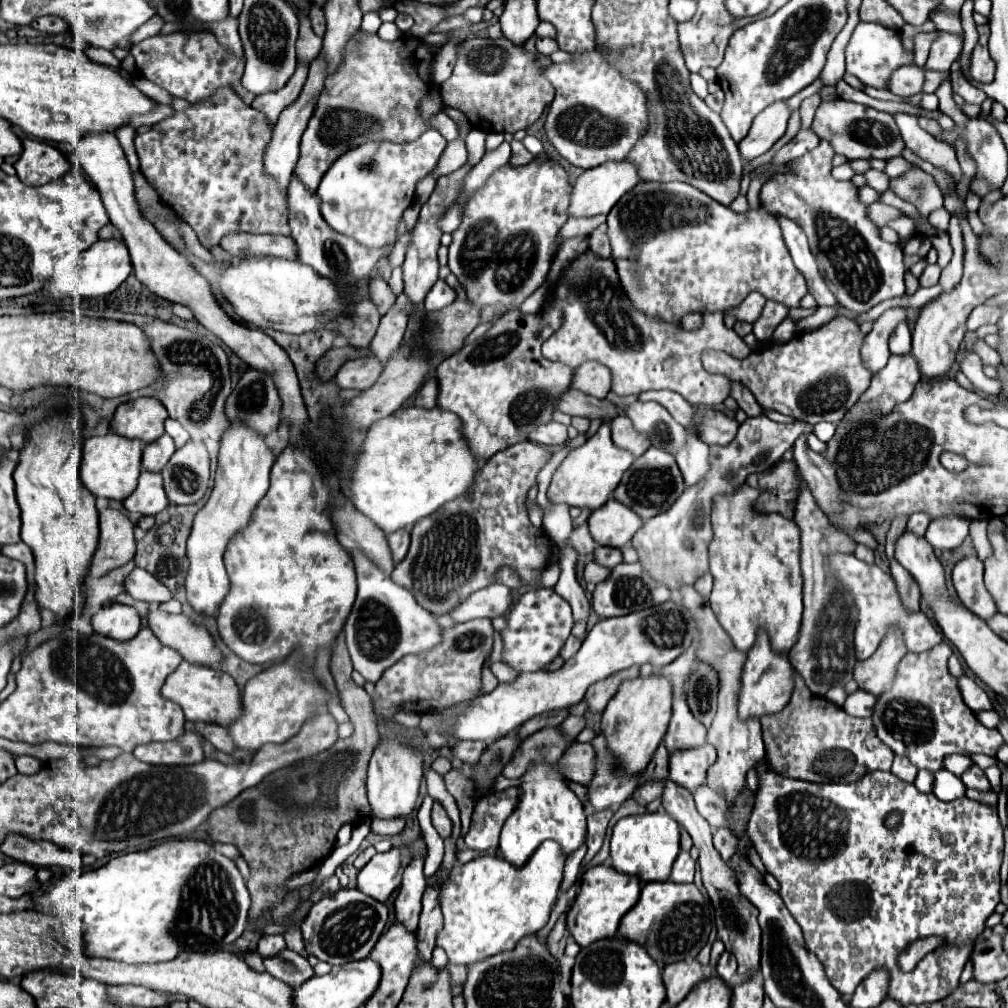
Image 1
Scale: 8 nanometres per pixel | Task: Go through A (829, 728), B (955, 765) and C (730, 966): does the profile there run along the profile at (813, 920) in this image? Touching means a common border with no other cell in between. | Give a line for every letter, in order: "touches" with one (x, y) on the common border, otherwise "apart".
A: touches (824, 782)
B: apart
C: apart

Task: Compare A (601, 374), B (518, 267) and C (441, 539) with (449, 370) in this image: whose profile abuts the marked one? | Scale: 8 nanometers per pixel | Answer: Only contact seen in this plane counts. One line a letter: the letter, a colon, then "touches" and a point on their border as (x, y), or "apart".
A: touches (571, 378)
B: touches (510, 307)
C: touches (502, 449)

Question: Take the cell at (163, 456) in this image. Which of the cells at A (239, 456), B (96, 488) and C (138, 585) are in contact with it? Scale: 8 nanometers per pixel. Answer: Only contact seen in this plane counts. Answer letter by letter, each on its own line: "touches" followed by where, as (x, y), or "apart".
A: apart
B: touches (141, 456)
C: apart

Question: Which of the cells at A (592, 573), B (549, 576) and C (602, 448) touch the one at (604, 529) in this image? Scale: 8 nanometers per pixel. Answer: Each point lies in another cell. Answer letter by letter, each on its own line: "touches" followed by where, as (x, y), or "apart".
A: apart
B: apart
C: touches (602, 504)

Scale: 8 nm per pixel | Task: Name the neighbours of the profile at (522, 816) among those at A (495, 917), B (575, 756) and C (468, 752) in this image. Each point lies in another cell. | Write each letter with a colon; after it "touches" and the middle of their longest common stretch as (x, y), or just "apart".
A: touches (533, 853)
B: touches (562, 773)
C: apart

